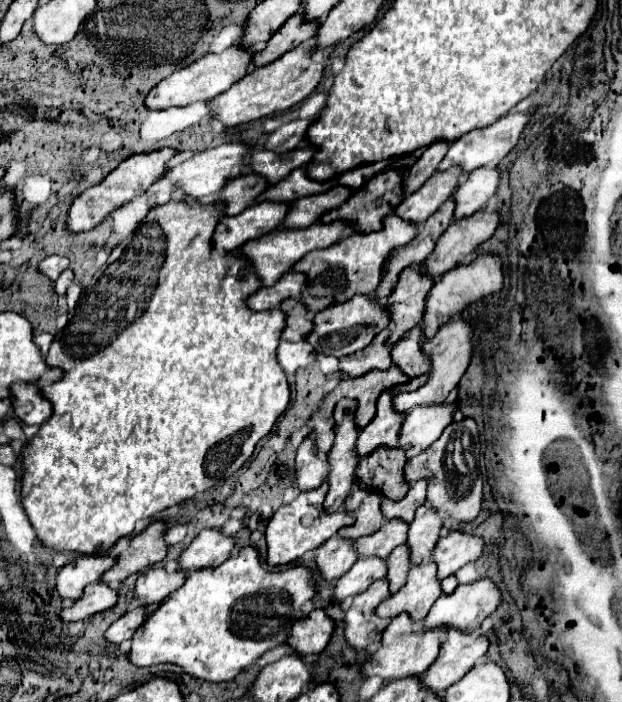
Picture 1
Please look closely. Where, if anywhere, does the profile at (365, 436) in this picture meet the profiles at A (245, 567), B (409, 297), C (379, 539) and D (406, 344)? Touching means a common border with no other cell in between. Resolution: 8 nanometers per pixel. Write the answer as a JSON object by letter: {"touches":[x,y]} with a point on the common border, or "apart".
{"A":"apart","B":"apart","C":"apart","D":{"touches":[418,376]}}

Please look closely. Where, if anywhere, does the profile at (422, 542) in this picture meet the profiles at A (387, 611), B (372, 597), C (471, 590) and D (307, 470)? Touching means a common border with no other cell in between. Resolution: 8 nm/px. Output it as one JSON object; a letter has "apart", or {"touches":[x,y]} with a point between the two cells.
{"A":{"touches":[420,563]},"B":"apart","C":"apart","D":"apart"}

